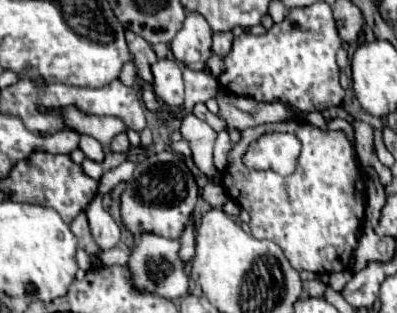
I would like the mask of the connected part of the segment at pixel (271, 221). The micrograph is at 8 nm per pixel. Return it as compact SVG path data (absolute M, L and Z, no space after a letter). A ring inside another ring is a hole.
M297 119L243 129L239 143L233 143L227 155L223 187L249 213L253 237L275 241L297 271L321 275L349 269L365 215L365 181L355 149L343 131L323 131L313 123ZM269 131L289 131L301 141L299 165L289 177L273 171L251 171L241 163L247 145Z

